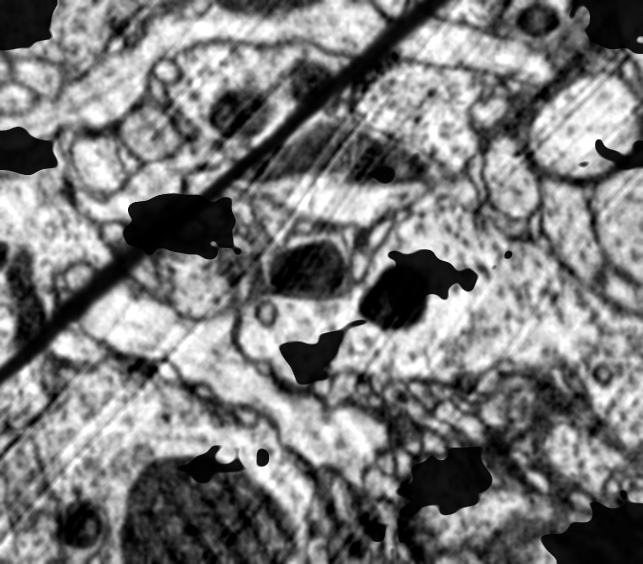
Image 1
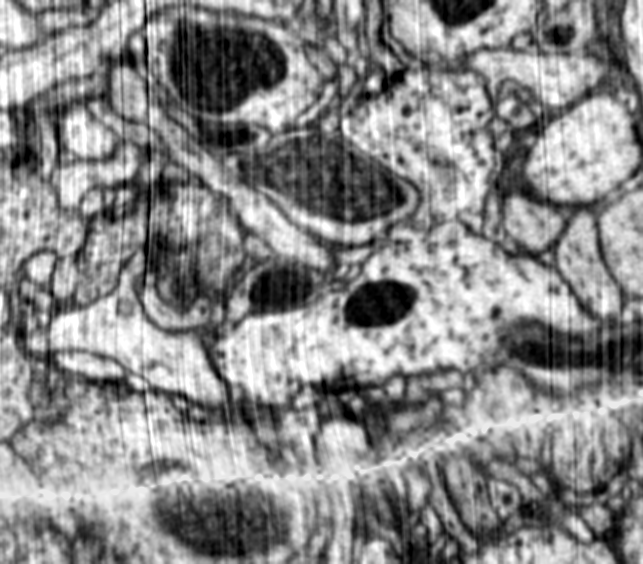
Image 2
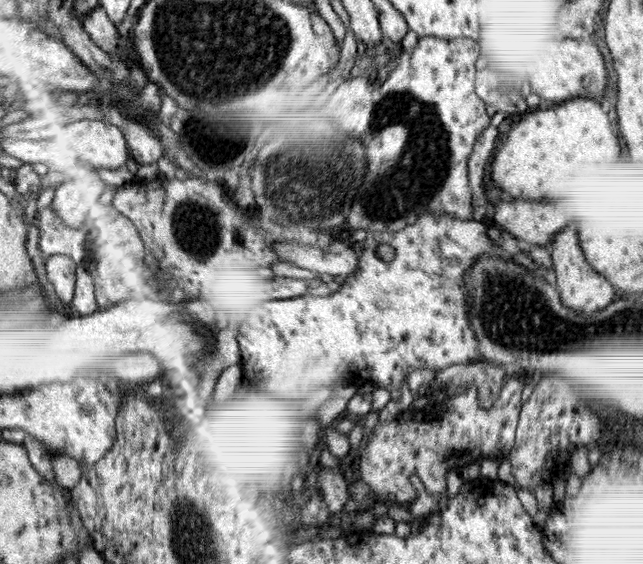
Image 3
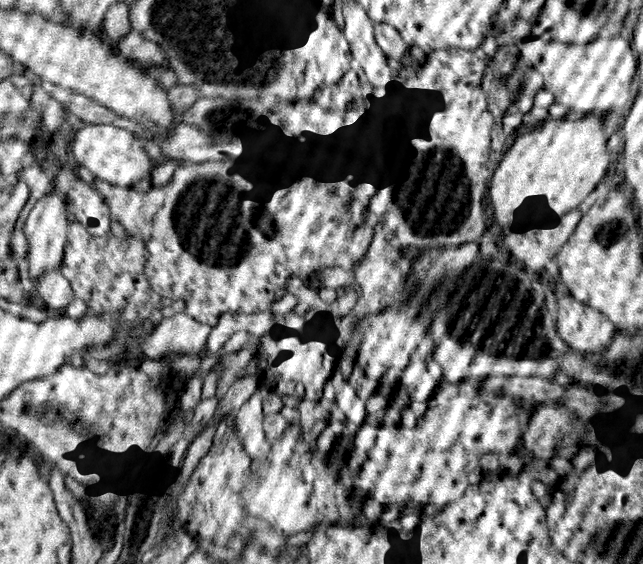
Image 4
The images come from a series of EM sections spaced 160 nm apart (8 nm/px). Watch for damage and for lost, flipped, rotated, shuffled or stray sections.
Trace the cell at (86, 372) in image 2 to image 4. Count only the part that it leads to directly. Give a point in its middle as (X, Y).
(181, 335)

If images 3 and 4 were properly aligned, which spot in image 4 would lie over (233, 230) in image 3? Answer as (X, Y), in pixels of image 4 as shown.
(260, 214)

